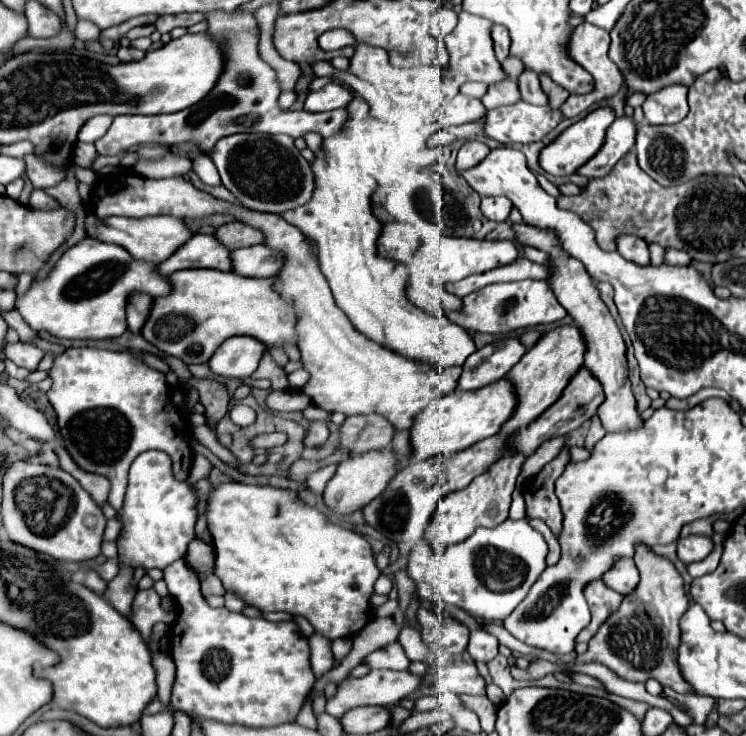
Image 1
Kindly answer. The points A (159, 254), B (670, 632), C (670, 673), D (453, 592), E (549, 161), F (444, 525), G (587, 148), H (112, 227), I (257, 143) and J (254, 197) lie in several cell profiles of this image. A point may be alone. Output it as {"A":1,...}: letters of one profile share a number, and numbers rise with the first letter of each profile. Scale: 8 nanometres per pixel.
{"A":1,"B":2,"C":2,"D":3,"E":4,"F":5,"G":4,"H":1,"I":6,"J":6}

